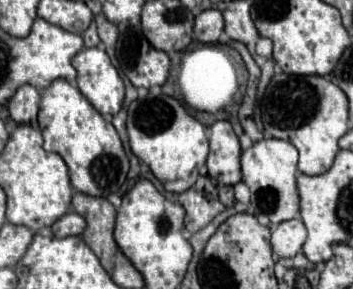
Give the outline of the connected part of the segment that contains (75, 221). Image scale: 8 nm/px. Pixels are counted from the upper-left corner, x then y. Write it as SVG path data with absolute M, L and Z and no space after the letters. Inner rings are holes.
M74 211L66 213L60 221L56 221L56 223L52 225L52 231L54 231L54 235L56 235L56 237L82 235L82 231L84 231L84 229L86 229L86 221L84 221L78 213L74 213Z

